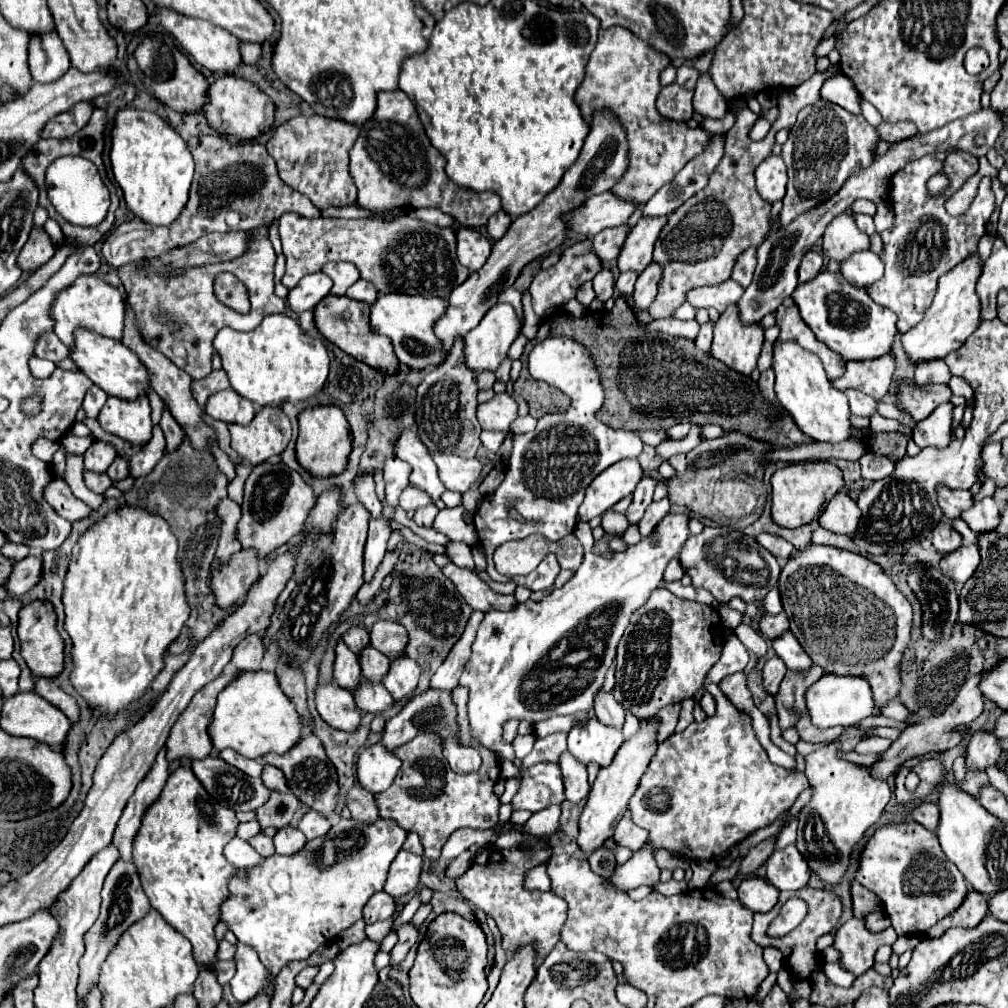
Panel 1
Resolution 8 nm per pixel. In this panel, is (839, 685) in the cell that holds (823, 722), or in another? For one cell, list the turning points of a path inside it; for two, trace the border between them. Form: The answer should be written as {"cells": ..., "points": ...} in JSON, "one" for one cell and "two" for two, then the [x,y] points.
{"cells":"one","points":[[832,706]]}

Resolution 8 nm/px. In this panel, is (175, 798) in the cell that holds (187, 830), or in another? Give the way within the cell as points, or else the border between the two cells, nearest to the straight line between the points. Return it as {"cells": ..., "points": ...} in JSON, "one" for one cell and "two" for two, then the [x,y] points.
{"cells":"one","points":[[180,814]]}

